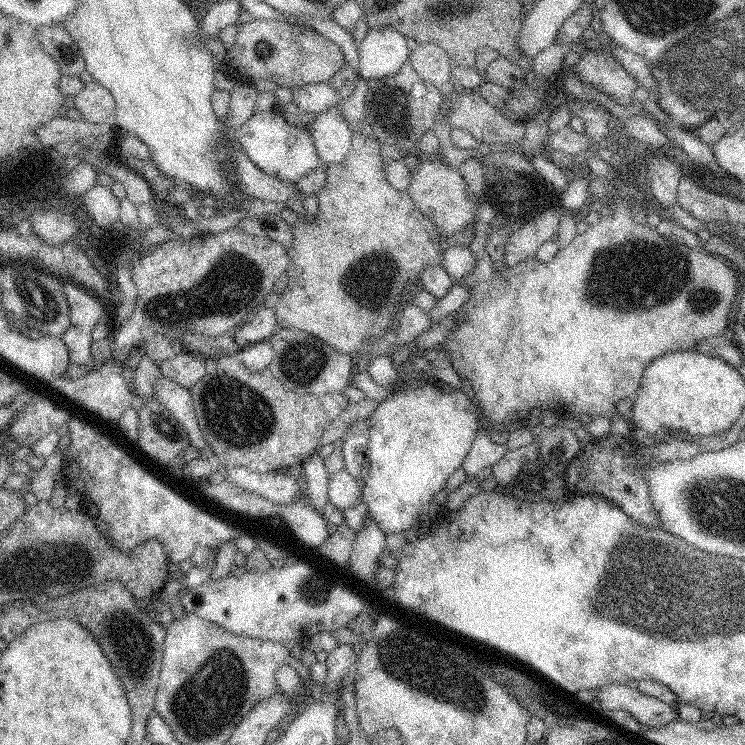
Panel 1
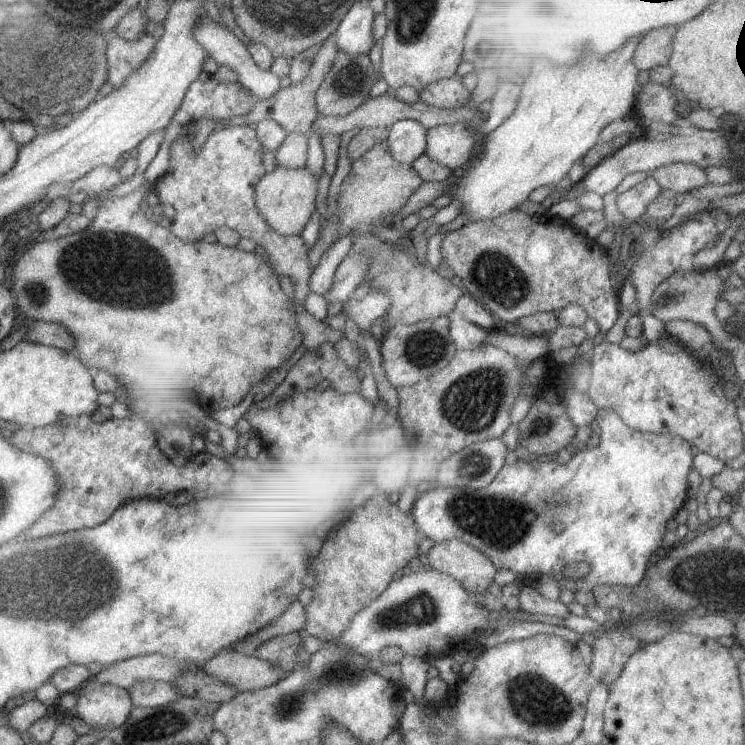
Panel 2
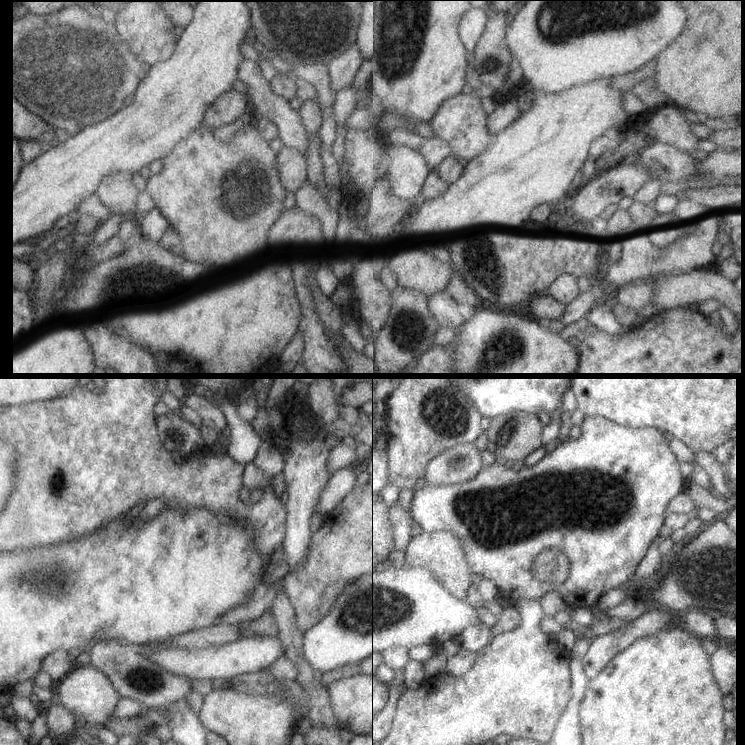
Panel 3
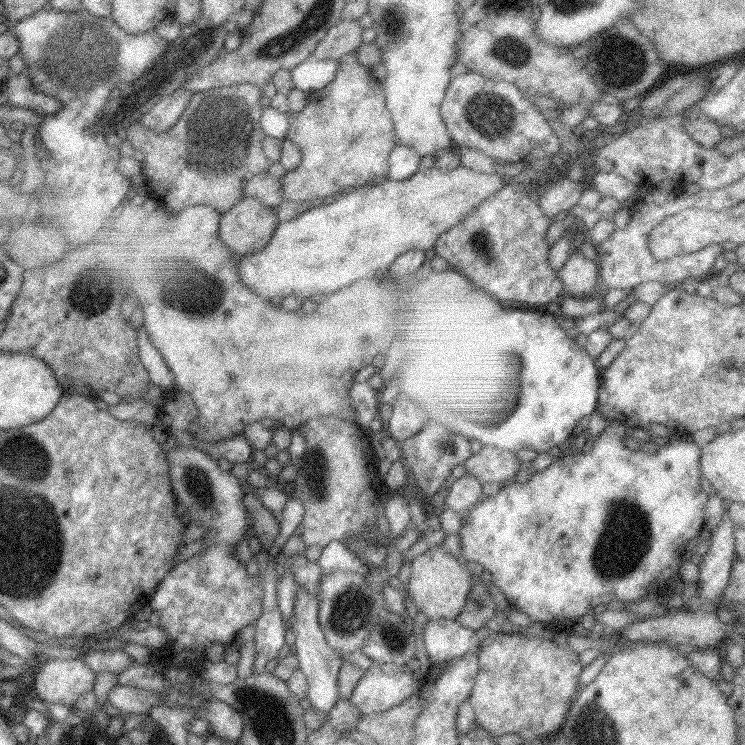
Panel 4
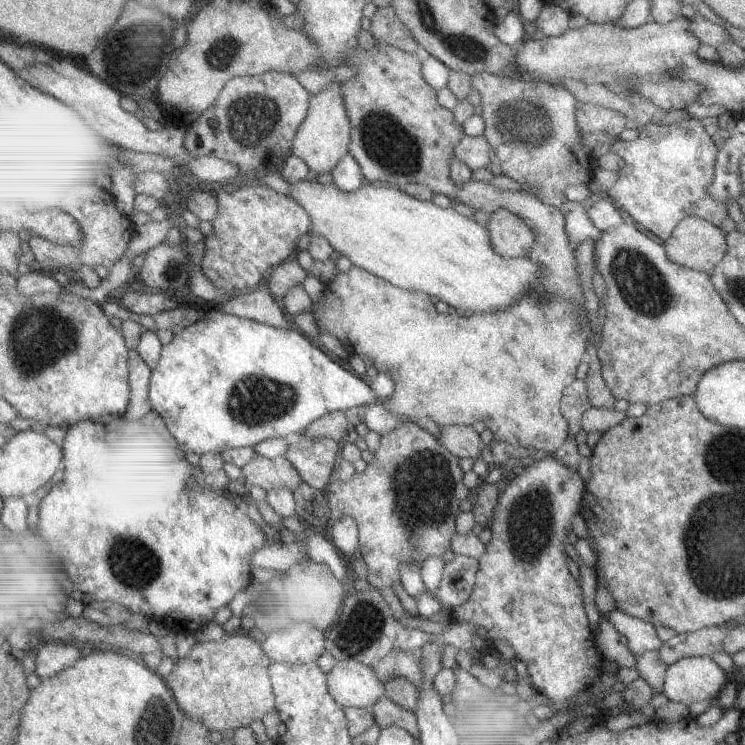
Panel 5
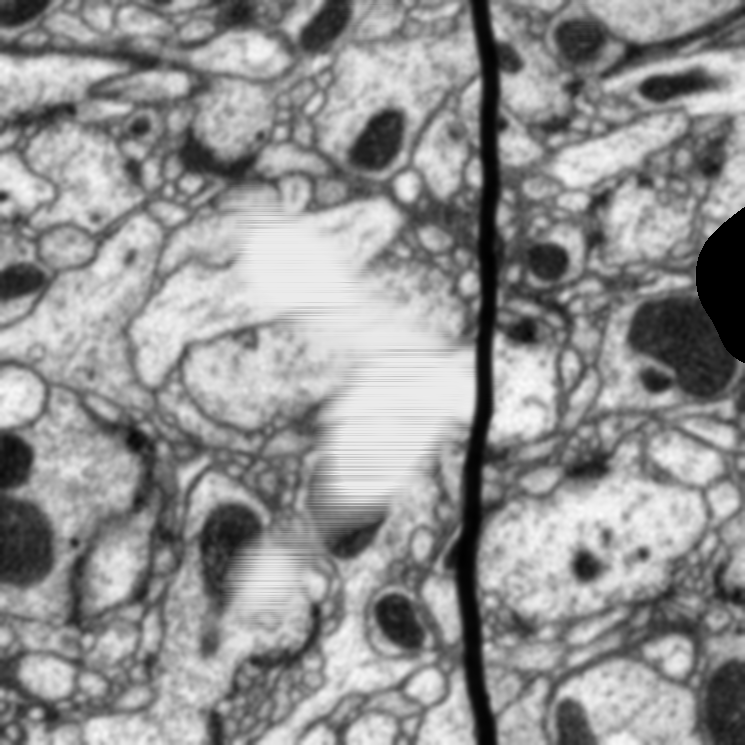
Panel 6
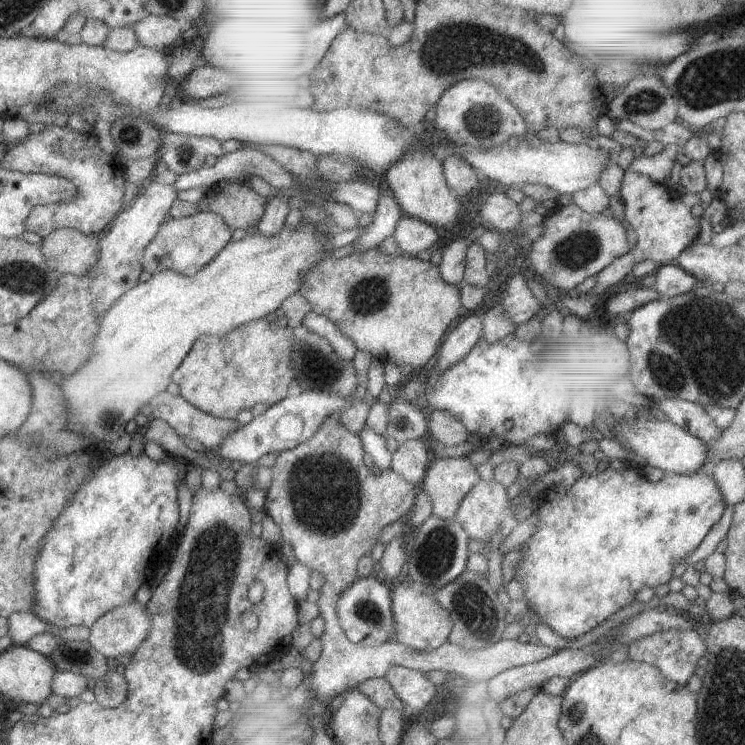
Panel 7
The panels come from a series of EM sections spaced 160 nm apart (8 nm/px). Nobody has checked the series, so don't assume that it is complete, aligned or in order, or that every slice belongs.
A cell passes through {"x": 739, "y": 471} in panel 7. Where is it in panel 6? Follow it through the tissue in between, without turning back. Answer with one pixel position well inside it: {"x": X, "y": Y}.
{"x": 723, "y": 499}

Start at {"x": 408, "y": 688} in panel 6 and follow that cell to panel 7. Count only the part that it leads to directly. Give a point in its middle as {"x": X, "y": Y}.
{"x": 413, "y": 688}

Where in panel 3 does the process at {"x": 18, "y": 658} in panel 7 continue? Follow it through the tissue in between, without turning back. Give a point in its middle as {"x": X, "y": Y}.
{"x": 90, "y": 697}

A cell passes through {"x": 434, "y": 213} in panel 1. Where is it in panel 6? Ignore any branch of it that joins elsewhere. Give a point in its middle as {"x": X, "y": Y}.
{"x": 216, "y": 240}

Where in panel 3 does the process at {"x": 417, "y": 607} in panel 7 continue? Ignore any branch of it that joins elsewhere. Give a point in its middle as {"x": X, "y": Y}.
{"x": 440, "y": 552}

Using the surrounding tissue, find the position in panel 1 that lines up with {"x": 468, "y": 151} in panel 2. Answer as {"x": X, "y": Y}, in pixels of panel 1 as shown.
{"x": 272, "y": 158}

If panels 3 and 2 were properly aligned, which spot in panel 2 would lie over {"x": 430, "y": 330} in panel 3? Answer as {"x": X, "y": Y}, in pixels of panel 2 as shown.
{"x": 438, "y": 350}

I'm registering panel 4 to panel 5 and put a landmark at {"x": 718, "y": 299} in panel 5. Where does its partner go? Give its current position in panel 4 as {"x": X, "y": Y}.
{"x": 26, "y": 299}

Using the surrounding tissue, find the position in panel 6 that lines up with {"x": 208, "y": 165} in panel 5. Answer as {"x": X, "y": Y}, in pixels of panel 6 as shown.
{"x": 513, "y": 165}

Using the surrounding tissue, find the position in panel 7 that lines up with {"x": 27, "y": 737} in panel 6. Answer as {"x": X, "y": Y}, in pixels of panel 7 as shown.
{"x": 20, "y": 737}

